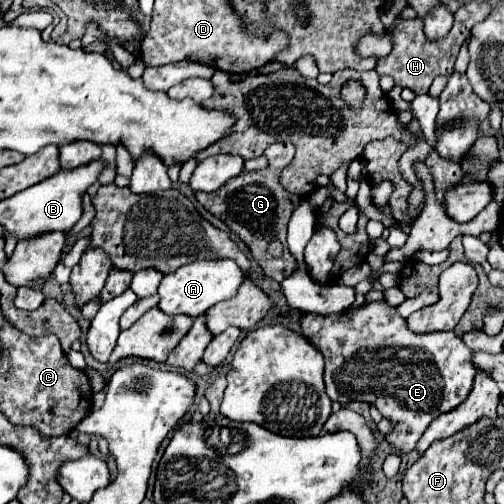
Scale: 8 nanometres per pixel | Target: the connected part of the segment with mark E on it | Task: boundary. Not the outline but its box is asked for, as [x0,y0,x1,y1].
[302,300,476,452]

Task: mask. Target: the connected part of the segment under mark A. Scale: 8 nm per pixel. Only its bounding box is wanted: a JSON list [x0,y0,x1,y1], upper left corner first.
[158,260,246,318]

